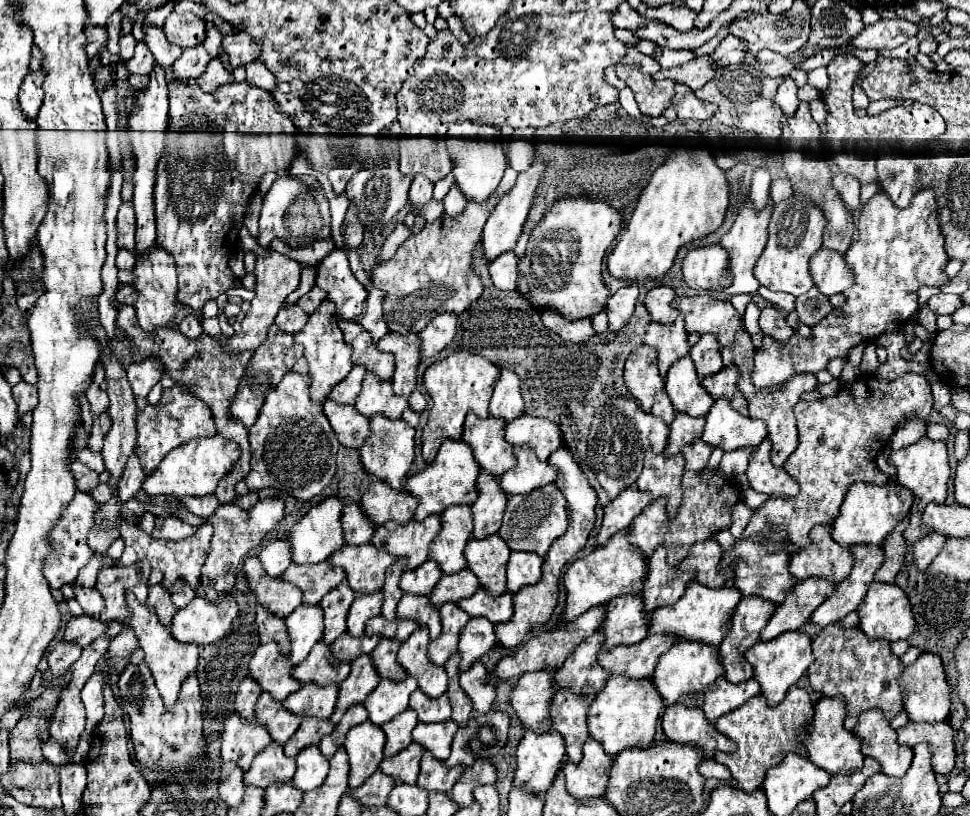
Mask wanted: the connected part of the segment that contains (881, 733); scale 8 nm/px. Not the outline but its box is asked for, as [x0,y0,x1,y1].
[854,711,912,777]

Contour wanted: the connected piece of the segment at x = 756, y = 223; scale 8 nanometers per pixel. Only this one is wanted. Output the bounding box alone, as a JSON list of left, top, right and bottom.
[720,201,772,295]

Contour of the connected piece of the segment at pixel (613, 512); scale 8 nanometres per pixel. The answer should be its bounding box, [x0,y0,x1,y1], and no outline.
[598,489,652,547]

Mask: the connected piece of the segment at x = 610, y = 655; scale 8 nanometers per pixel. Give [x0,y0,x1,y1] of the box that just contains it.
[598,635,676,679]

